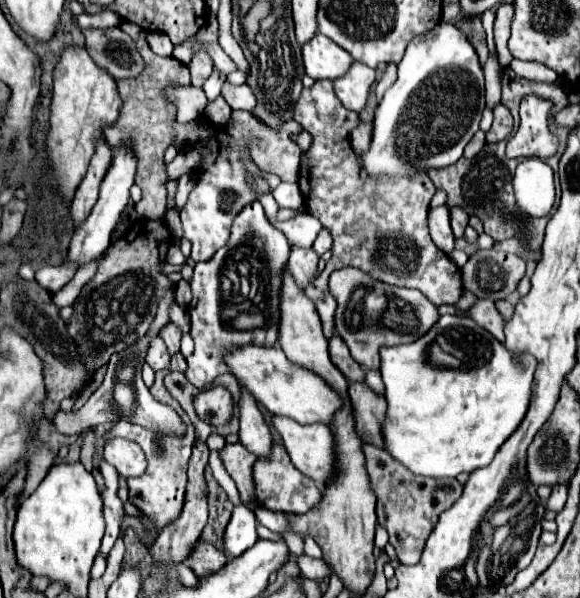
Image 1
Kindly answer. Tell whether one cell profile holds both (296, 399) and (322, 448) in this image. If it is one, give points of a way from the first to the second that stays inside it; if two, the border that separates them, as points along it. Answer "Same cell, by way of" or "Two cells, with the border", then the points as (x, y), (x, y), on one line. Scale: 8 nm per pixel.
Two cells, with the border (274, 415), (286, 416), (287, 418), (292, 418), (293, 420), (299, 422), (299, 424), (304, 425), (316, 423), (330, 425)

